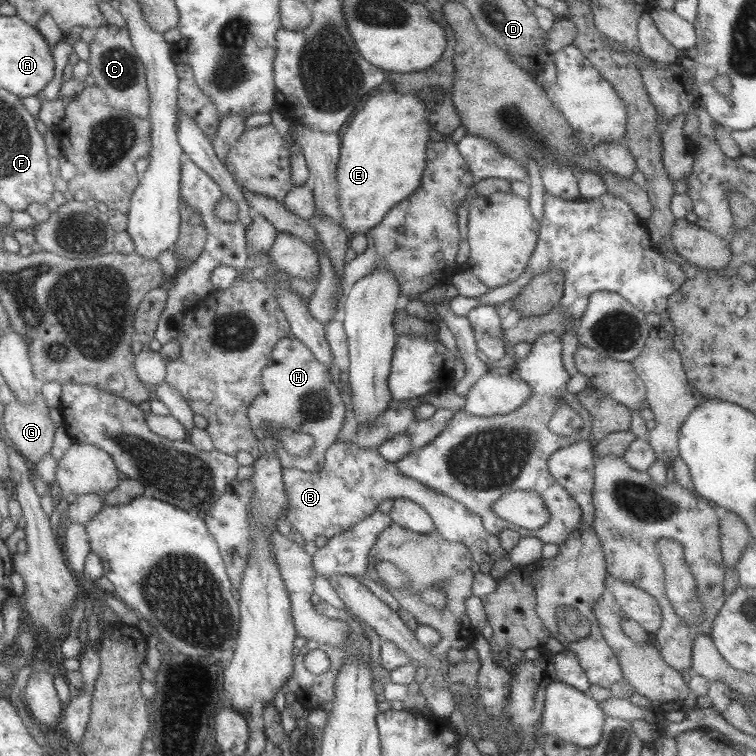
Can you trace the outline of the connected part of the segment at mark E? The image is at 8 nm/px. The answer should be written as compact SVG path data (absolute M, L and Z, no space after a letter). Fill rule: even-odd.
M375 94L349 122L341 136L336 167L340 225L350 236L377 226L393 206L421 183L425 152L432 130L427 103L415 94Z

